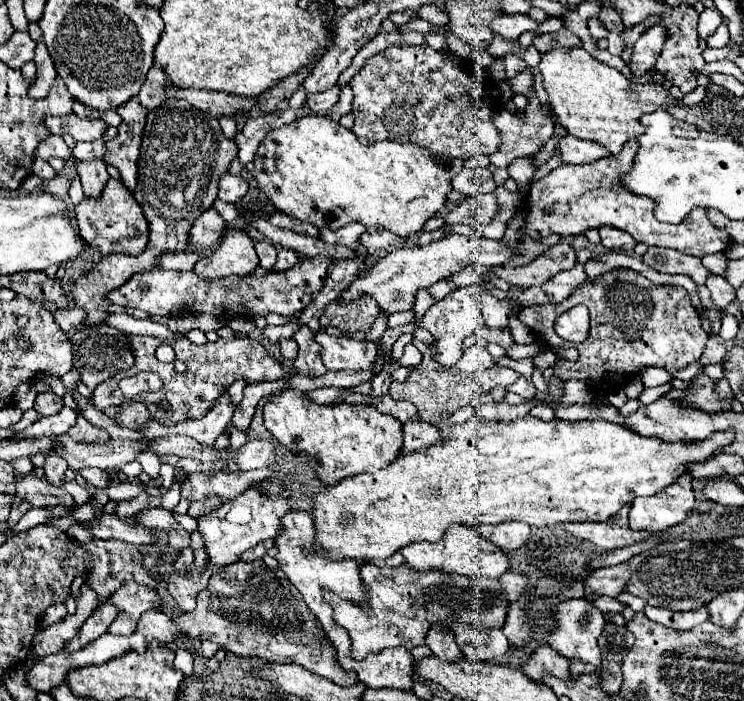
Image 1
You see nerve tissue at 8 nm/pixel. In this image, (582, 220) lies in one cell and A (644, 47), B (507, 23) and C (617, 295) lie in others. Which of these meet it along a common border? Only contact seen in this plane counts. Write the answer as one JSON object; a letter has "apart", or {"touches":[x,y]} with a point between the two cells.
{"A":"apart","B":"apart","C":"apart"}

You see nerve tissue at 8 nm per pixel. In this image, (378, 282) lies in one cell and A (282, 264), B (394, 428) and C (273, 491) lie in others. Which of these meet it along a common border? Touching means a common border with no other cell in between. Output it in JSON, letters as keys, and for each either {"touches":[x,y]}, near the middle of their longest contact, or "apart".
{"A":"apart","B":"apart","C":"apart"}

